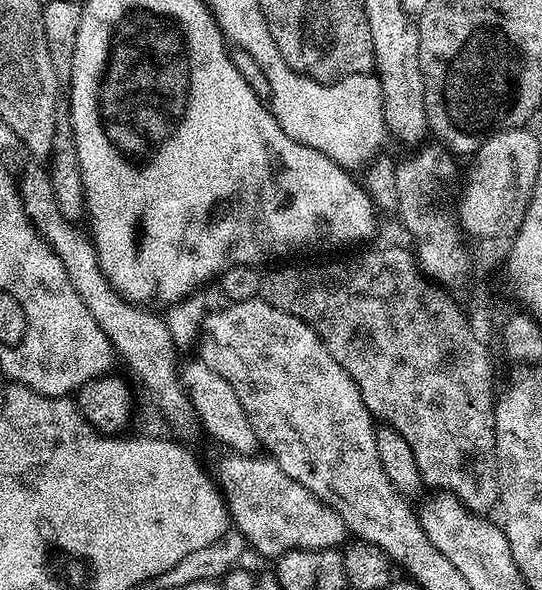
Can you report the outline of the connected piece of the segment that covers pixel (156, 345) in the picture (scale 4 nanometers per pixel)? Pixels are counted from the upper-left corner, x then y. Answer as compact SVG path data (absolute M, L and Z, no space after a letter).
M44 167L25 168L21 176L19 172L19 191L29 221L33 223L41 239L48 242L59 262L63 262L71 278L71 286L75 286L79 298L83 298L87 310L91 310L91 318L99 322L99 330L107 334L113 344L114 353L120 359L122 356L129 363L130 370L141 379L142 386L153 392L153 400L157 403L158 410L169 419L169 424L178 432L178 437L189 436L198 430L197 411L189 401L188 391L181 382L179 363L177 364L179 349L171 338L168 324L160 315L153 313L156 311L123 299L117 289L111 286L111 282L97 264L97 250L92 239L84 231L81 233L82 229L78 225L67 222L67 218L59 214L49 173Z

